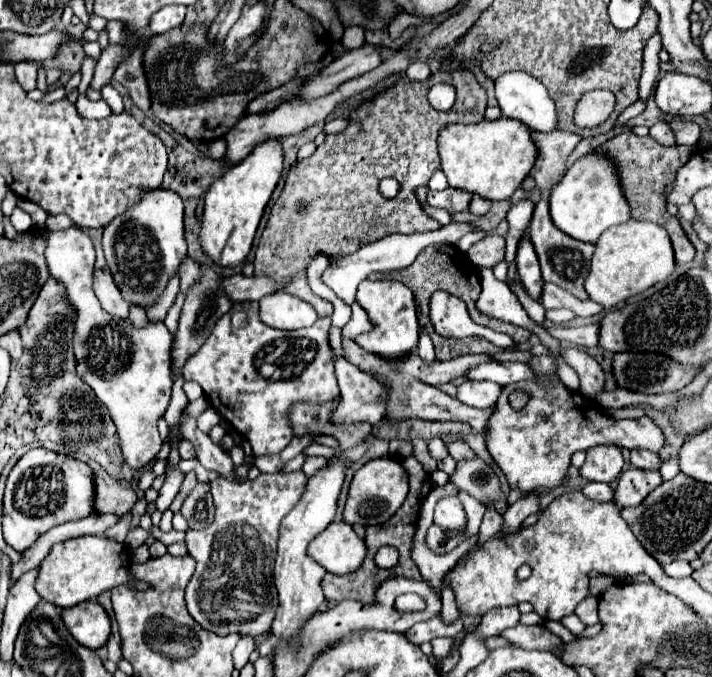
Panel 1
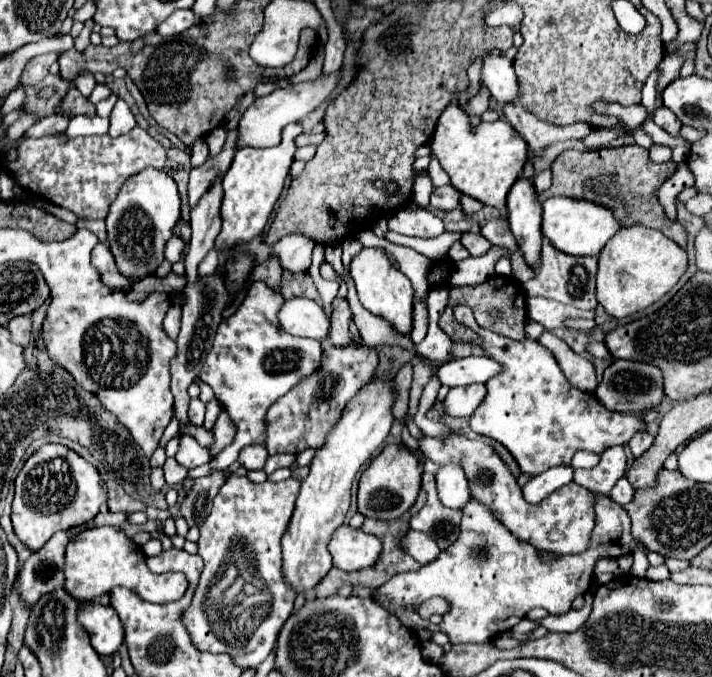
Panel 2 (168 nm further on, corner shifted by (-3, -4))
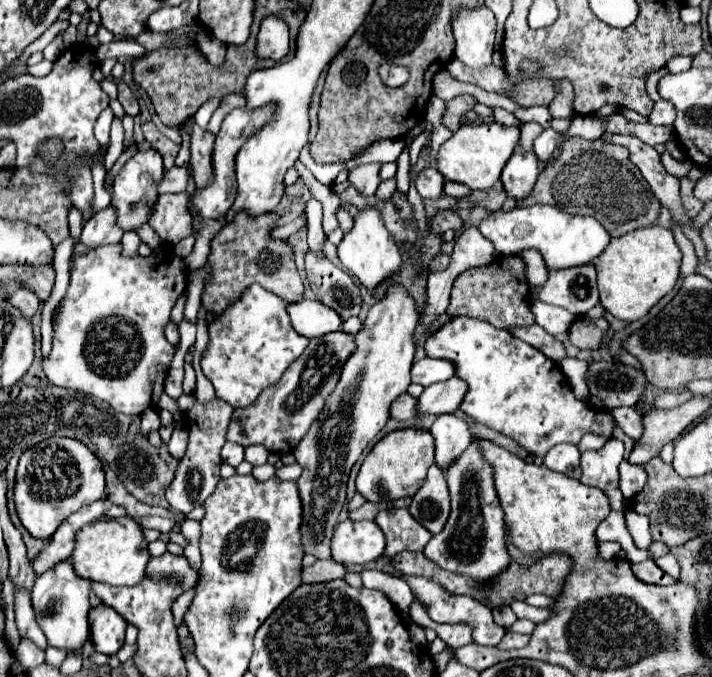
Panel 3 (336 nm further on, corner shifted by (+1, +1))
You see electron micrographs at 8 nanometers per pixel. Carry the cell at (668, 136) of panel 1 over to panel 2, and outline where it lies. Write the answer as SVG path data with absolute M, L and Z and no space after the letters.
M658 144L652 146L652 150L650 150L650 160L652 162L664 164L664 162L670 162L670 158L672 158L672 150L668 146L658 146Z

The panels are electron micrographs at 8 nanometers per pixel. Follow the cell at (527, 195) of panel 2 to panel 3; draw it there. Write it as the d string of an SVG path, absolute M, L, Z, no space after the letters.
M516 151L502 171L504 191L508 193L508 197L514 197L516 201L526 199L536 185L538 173L540 173L540 165L536 155Z

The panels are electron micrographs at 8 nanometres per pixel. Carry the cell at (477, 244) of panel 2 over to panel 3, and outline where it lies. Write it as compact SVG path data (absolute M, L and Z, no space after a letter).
M446 209L446 211L438 211L432 219L430 219L430 225L432 225L432 229L436 231L436 233L446 233L446 231L454 231L454 233L458 233L458 231L462 231L464 229L464 221L452 211L452 209Z

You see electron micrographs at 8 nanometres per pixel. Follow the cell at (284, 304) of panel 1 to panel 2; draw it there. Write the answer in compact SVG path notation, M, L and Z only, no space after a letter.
M308 298L286 300L278 318L280 318L280 326L292 336L314 338L314 340L328 338L330 320L314 300Z

